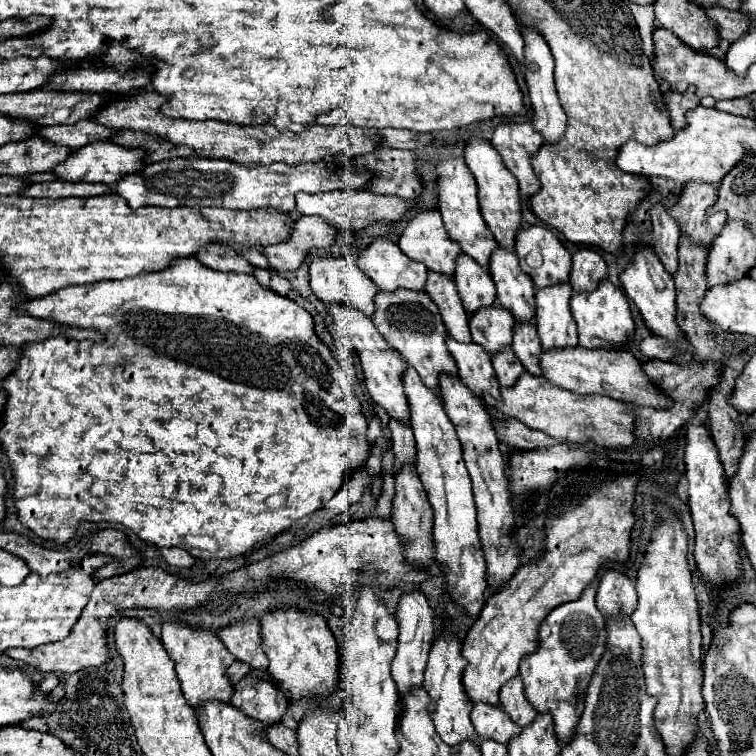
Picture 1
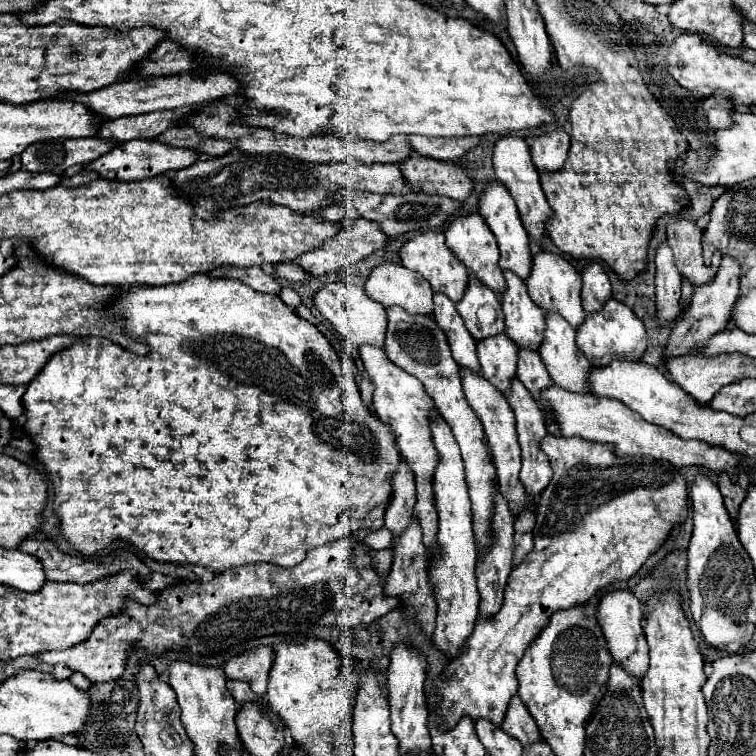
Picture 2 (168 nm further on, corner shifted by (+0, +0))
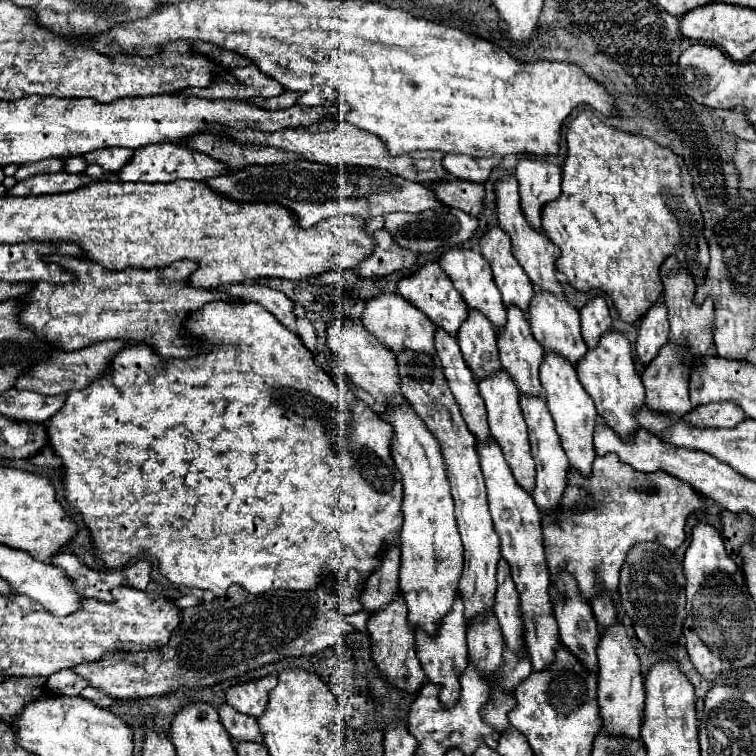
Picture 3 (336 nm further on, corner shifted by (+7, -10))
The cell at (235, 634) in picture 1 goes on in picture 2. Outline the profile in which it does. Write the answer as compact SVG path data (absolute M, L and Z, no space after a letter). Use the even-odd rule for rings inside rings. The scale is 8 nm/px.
M259 646L255 650L245 652L241 658L231 658L225 664L227 680L245 680L253 692L267 692L267 678L273 666L273 650Z

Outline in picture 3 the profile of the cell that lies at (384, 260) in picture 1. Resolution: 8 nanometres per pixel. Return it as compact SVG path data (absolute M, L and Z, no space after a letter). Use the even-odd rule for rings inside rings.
M380 294L380 296L370 298L366 302L366 308L364 308L360 320L372 334L376 334L378 340L382 340L394 352L412 348L412 350L422 350L422 352L434 354L436 326L430 322L430 318L426 314L422 314L422 310L418 310L416 306L412 306L406 298L402 298L398 294Z

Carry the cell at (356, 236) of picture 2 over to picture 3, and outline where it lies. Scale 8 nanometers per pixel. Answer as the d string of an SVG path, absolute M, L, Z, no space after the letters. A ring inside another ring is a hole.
M376 230L372 254L366 256L356 266L356 274L360 280L372 278L372 276L386 276L396 270L408 268L414 260L416 260L414 252L400 248L386 230Z

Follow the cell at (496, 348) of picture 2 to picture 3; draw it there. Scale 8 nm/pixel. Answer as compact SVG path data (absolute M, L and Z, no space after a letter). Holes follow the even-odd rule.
M496 370L492 376L486 376L482 380L478 380L480 386L480 396L486 402L486 410L488 410L488 426L490 432L498 438L498 444L502 446L502 452L506 454L506 462L510 462L512 466L512 474L514 478L520 482L520 486L524 490L532 490L534 488L534 458L530 454L530 442L528 442L528 430L526 430L526 422L522 418L522 410L518 406L518 388L512 382L510 374L506 370Z

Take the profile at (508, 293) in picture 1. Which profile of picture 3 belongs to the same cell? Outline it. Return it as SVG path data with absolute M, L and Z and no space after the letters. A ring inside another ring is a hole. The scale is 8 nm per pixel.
M508 306L508 322L502 330L498 330L498 350L500 350L500 364L510 374L518 390L540 394L542 386L538 380L538 366L544 358L544 348L538 344L538 340L534 340L530 324L518 306Z

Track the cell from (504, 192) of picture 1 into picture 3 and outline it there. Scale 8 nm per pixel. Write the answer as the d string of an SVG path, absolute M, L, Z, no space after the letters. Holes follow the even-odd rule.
M500 226L488 228L486 234L480 238L480 252L492 266L494 282L502 294L504 304L514 304L526 312L534 288L518 260L514 260L508 234Z

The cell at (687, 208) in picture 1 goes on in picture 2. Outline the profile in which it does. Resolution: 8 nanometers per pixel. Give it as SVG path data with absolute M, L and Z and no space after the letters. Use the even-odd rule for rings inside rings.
M673 218L667 226L667 244L673 250L677 270L695 288L713 280L721 262L721 254L715 252L711 266L703 264L701 236L703 236L701 230L695 226L695 222L689 222L689 220Z

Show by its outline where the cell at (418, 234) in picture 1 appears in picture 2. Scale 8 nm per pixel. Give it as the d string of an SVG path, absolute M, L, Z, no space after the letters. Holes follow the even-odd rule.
M425 232L417 238L409 240L401 248L401 264L405 268L411 268L413 272L419 272L433 288L433 292L441 292L449 296L449 300L461 300L465 294L465 288L469 284L469 272L467 268L455 258L455 254L445 246L445 236L441 232Z

